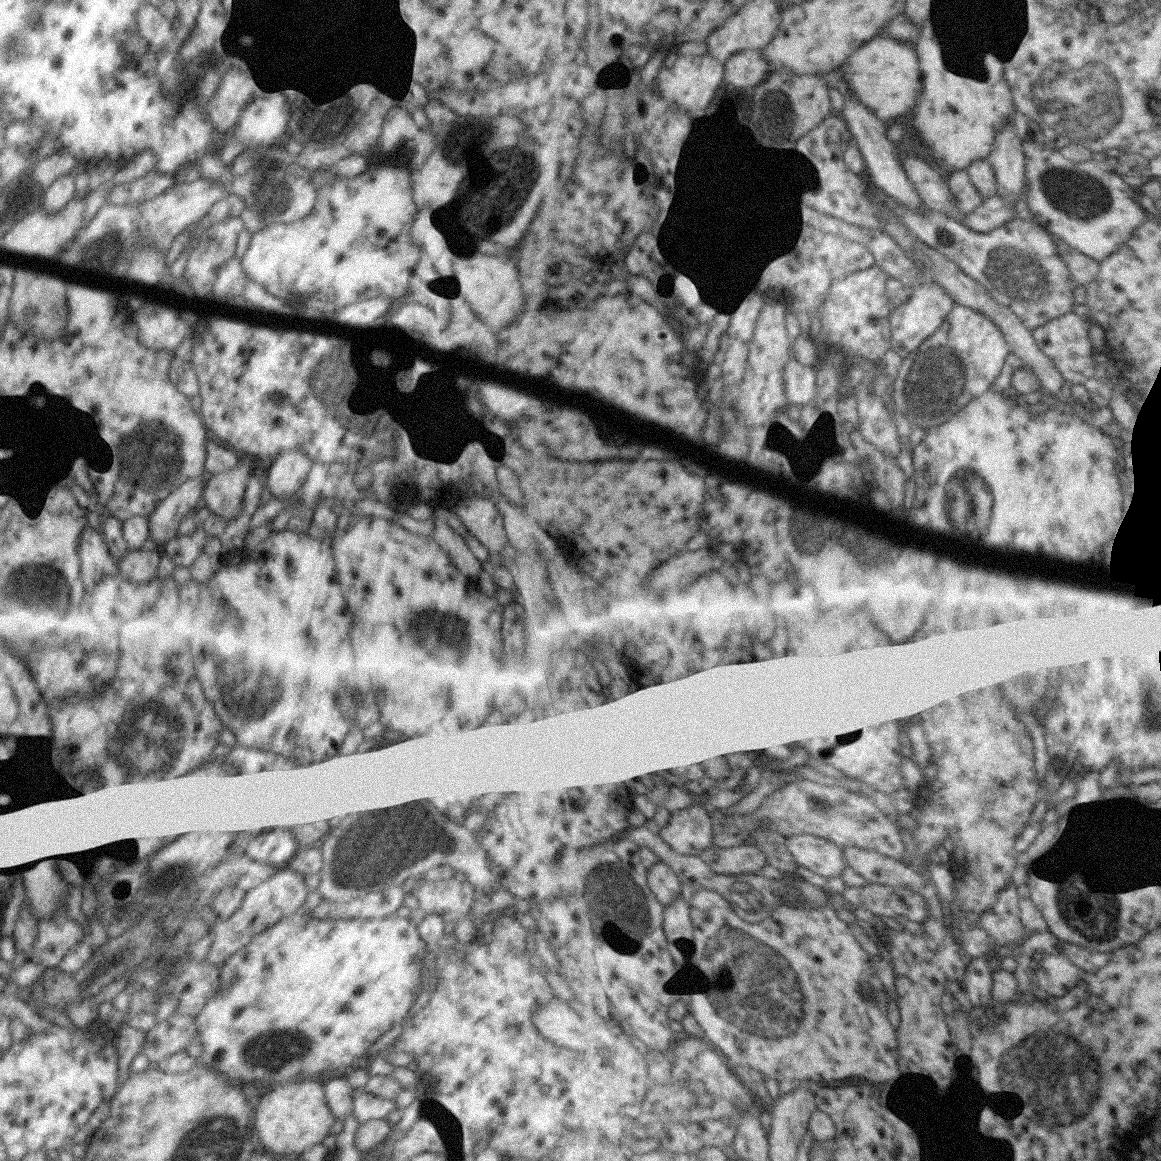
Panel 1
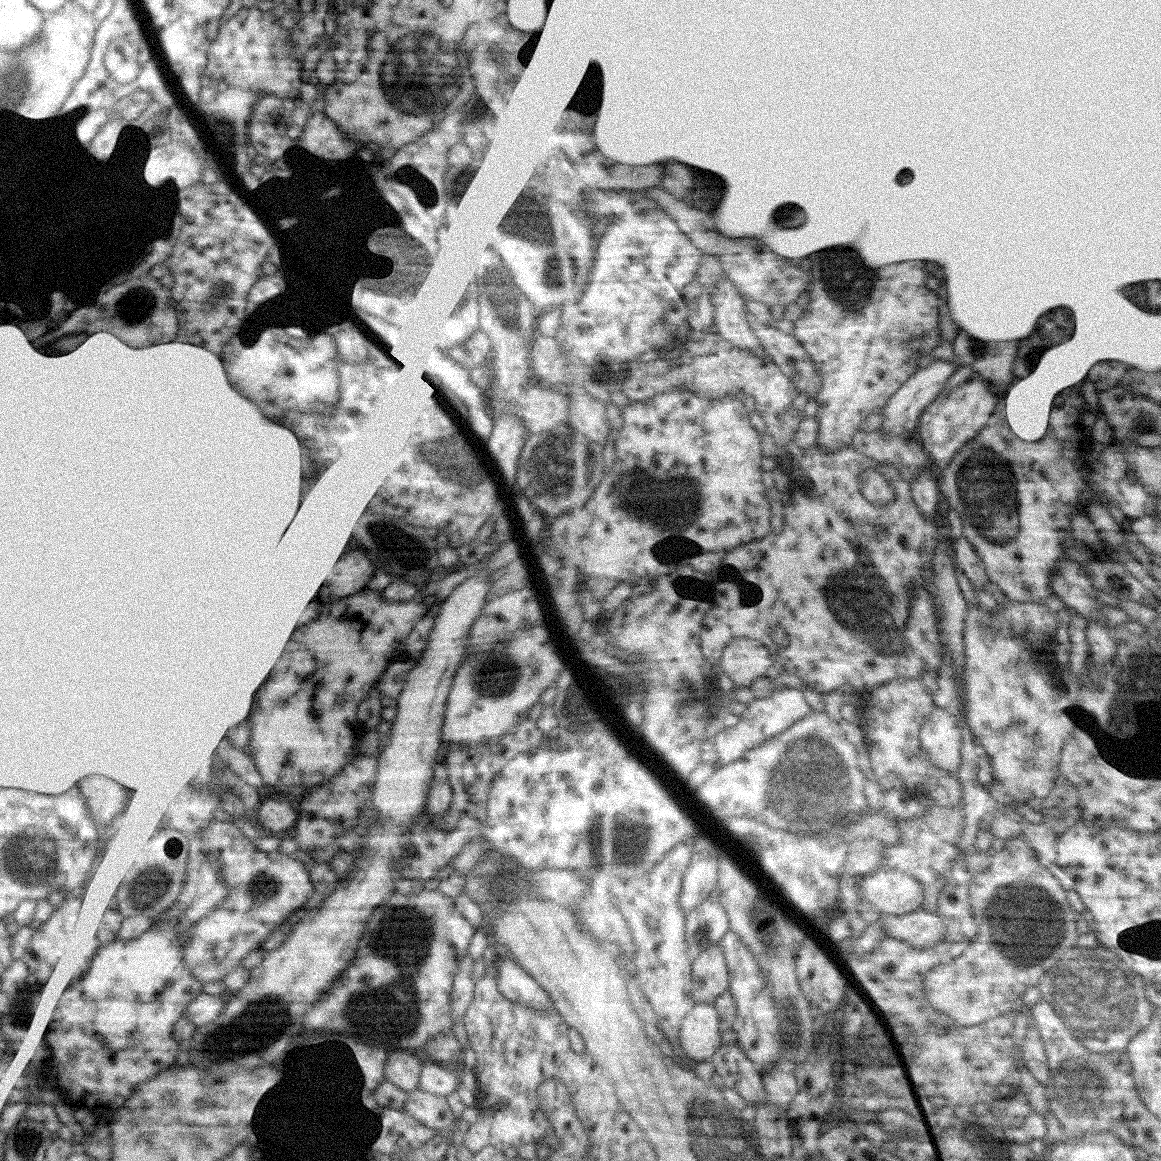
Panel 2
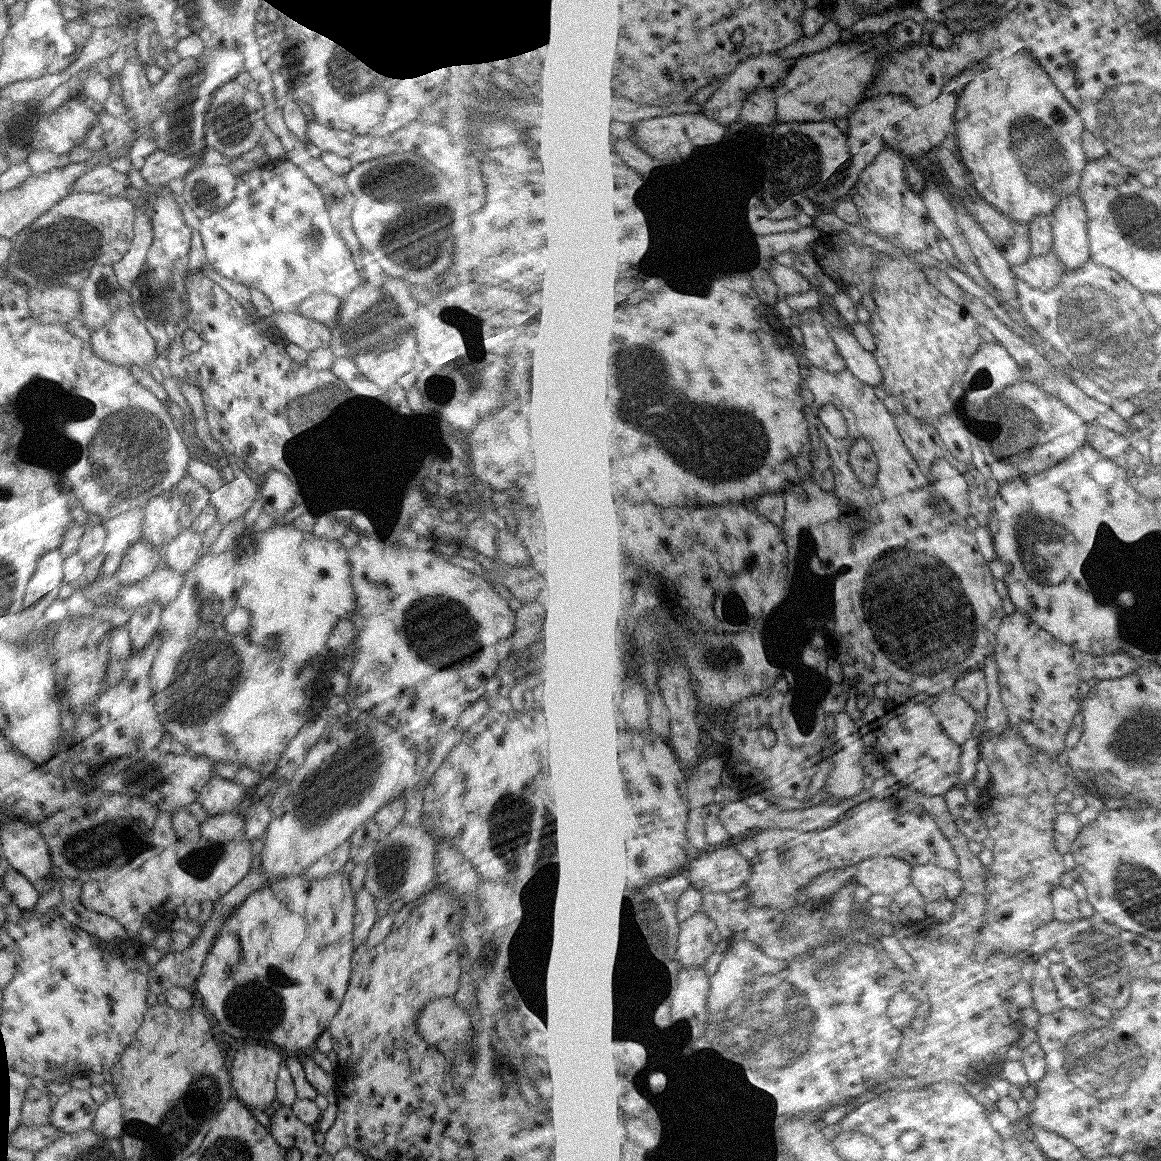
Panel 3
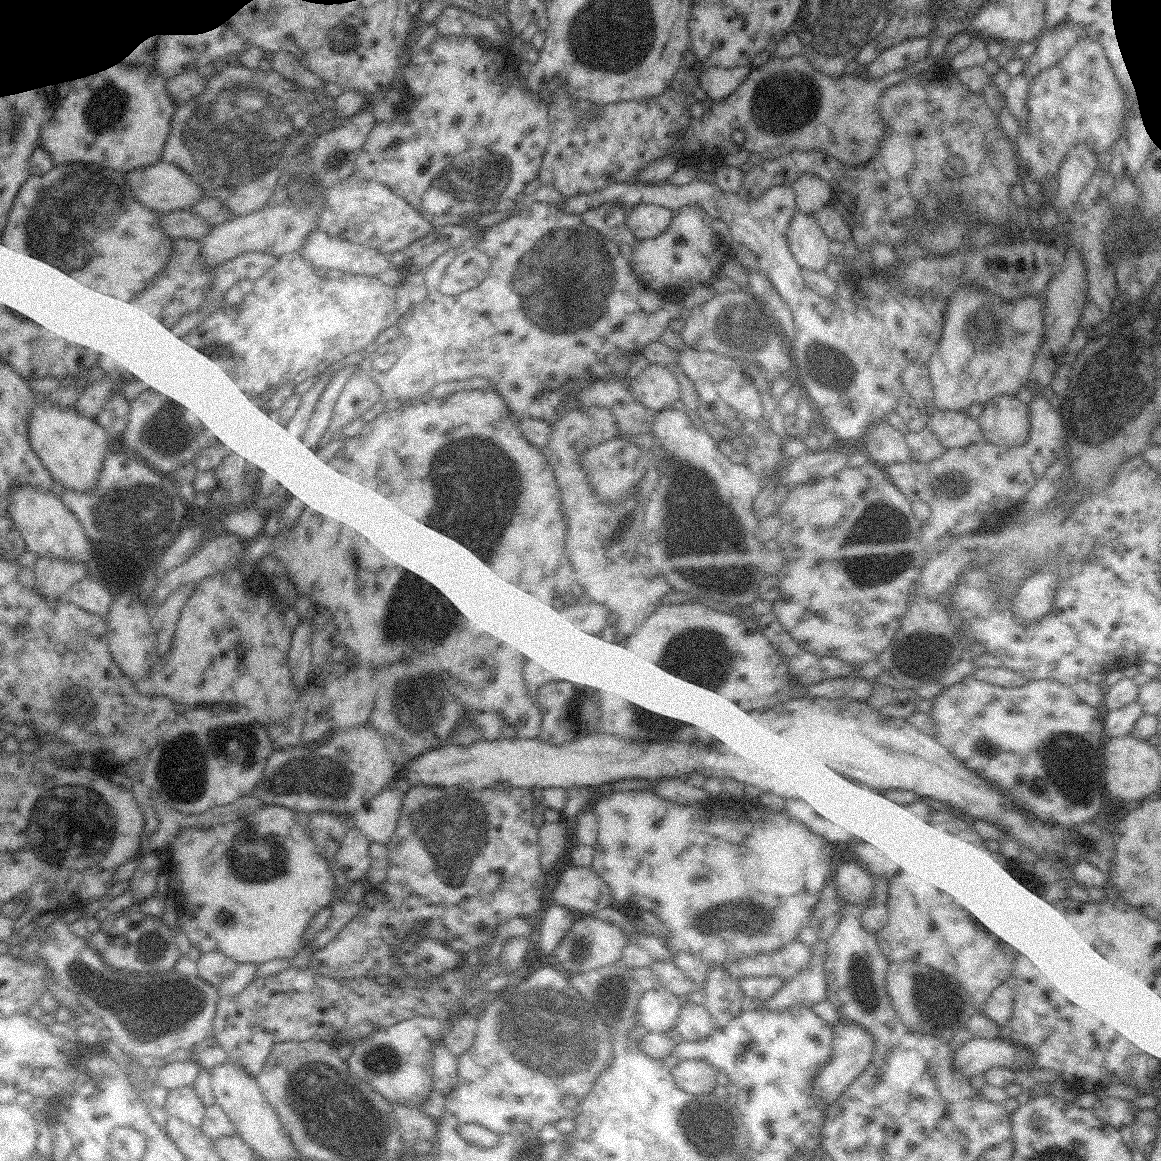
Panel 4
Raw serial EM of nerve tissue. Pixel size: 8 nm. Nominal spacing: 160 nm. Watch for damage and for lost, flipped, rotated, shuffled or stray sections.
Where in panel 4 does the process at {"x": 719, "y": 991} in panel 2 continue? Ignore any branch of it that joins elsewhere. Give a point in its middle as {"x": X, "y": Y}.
{"x": 950, "y": 427}

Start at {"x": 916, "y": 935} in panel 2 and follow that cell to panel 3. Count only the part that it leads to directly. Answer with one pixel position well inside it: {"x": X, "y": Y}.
{"x": 938, "y": 885}

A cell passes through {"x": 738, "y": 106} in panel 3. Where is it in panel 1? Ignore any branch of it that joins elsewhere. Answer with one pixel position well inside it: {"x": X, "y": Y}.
{"x": 758, "y": 23}

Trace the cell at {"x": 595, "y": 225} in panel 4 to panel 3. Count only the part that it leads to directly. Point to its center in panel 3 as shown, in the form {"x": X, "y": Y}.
{"x": 973, "y": 686}

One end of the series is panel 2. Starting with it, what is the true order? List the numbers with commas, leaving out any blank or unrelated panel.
2, 4, 3, 1

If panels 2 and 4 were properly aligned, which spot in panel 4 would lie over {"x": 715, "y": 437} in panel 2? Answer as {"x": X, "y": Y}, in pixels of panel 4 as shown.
{"x": 391, "y": 450}

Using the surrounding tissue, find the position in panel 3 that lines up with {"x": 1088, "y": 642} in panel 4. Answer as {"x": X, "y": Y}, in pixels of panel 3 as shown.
{"x": 364, "y": 1055}

